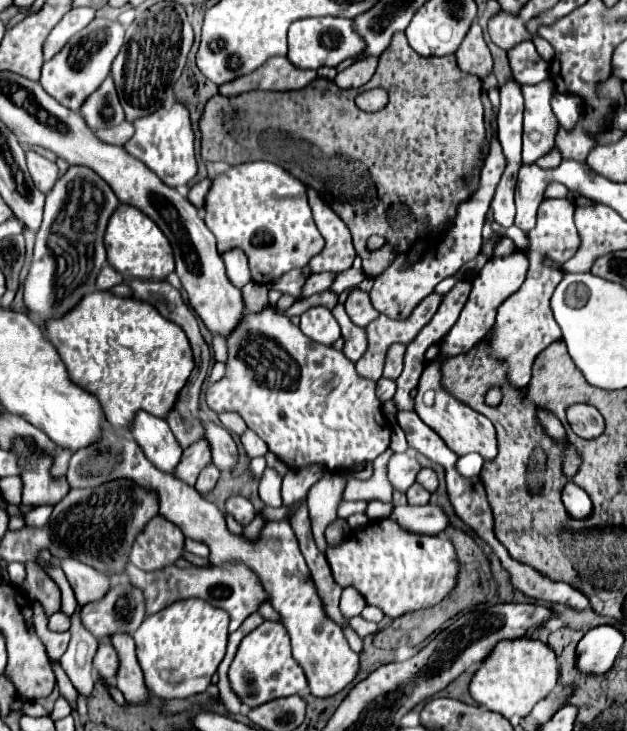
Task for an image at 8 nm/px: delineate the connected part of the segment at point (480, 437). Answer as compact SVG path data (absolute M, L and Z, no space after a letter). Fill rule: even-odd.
M440 361L436 363L428 363L422 371L422 377L420 377L420 383L418 383L418 395L416 395L416 413L420 415L420 419L430 427L434 429L442 439L444 443L456 453L456 455L466 455L466 453L480 453L484 457L484 461L490 461L496 457L498 453L498 445L496 445L496 431L494 431L494 425L490 423L488 417L480 415L478 411L466 407L462 401L458 401L456 397L448 395L442 387L442 379L440 379ZM432 391L434 394L434 403L432 406L426 405L424 402L424 394Z

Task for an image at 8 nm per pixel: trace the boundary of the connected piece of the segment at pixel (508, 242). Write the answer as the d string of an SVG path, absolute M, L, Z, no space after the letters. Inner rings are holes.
M502 235L494 248L493 258L509 255L516 249L514 242L505 235Z

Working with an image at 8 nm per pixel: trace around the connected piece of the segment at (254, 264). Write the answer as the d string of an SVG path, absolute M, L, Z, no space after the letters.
M270 161L234 165L212 179L204 209L204 223L216 237L218 253L242 249L256 283L266 285L290 269L306 267L324 245L312 219L306 189L296 177Z

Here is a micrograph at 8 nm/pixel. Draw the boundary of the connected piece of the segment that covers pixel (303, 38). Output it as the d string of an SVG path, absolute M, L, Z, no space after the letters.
M318 17L318 19L300 19L290 25L288 31L288 61L300 69L320 69L336 67L344 59L356 57L364 49L364 41L354 33L350 19L340 17Z

